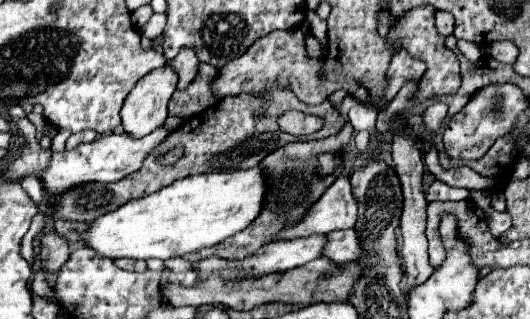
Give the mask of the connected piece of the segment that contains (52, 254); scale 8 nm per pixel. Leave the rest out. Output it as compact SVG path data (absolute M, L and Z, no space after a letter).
M55 232L43 234L41 236L41 254L39 254L39 258L41 258L43 272L55 274L69 258L69 242L63 236L55 234Z

